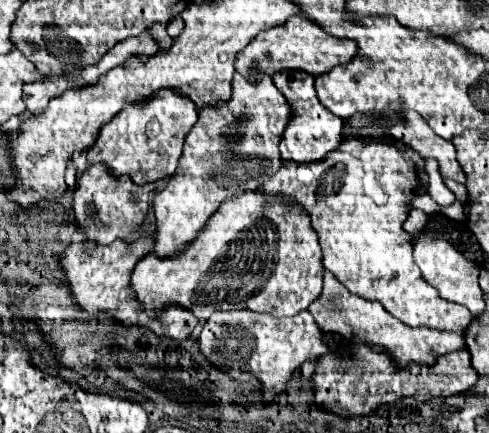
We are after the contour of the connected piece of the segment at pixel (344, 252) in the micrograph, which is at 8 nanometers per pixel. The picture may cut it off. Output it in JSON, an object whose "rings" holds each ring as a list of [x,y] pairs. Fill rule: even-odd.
{"rings":[[[399,110],[381,112],[381,122],[375,120],[371,126],[363,126],[353,130],[351,122],[343,124],[343,140],[341,144],[329,152],[323,160],[299,164],[293,160],[283,160],[283,166],[275,176],[271,176],[261,190],[265,194],[283,194],[293,196],[305,210],[311,214],[313,228],[319,234],[319,244],[323,248],[323,266],[335,274],[335,278],[351,292],[365,300],[375,300],[385,306],[389,314],[399,318],[409,326],[425,326],[443,332],[463,334],[473,320],[473,314],[461,304],[453,304],[443,300],[439,292],[421,276],[415,260],[413,260],[413,244],[411,234],[405,232],[403,222],[409,216],[411,200],[427,192],[429,176],[425,170],[425,160],[411,146],[397,146],[389,136],[389,126],[403,122]]]}

